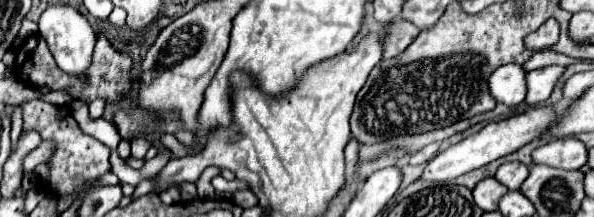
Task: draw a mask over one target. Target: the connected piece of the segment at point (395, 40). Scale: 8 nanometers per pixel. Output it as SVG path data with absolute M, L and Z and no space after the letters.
M396 20L390 26L390 34L388 34L388 44L384 44L384 58L394 58L398 54L402 54L420 34L420 28L406 22L406 20Z

